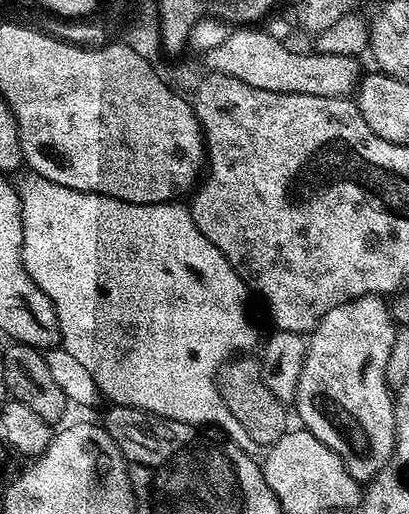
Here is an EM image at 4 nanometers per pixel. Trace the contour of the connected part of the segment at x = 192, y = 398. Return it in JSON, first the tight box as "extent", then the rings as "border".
{"extent":[19,173,261,456],"border":[[[28,173],[23,186],[19,190],[21,212],[23,213],[23,263],[25,272],[49,296],[59,321],[59,336],[61,345],[74,356],[83,367],[93,375],[100,395],[108,403],[116,406],[128,406],[143,410],[146,414],[156,414],[162,418],[172,418],[178,422],[212,422],[224,430],[226,437],[236,446],[243,447],[246,454],[252,456],[260,453],[261,447],[249,440],[249,432],[237,424],[237,416],[229,412],[223,402],[223,397],[217,389],[217,364],[230,359],[236,352],[243,352],[246,346],[255,342],[255,330],[247,319],[247,294],[249,287],[243,278],[225,260],[225,256],[201,236],[201,228],[193,220],[190,209],[186,205],[178,206],[178,201],[158,202],[157,204],[133,204],[110,198],[104,194],[86,194],[73,188],[65,188],[65,184],[53,184],[53,180],[45,180],[45,176]]]}

